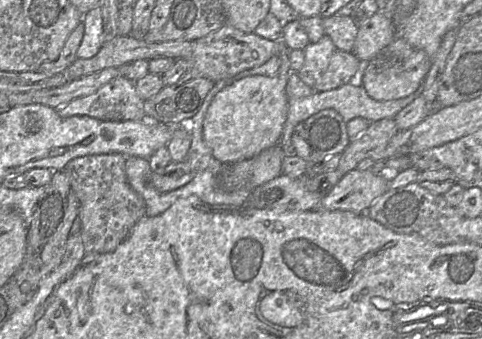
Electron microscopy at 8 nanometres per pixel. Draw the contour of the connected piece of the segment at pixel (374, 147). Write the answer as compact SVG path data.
M394 118L370 122L367 129L351 140L341 153L337 170L342 174L349 173L365 158L386 160L386 148L399 131Z

